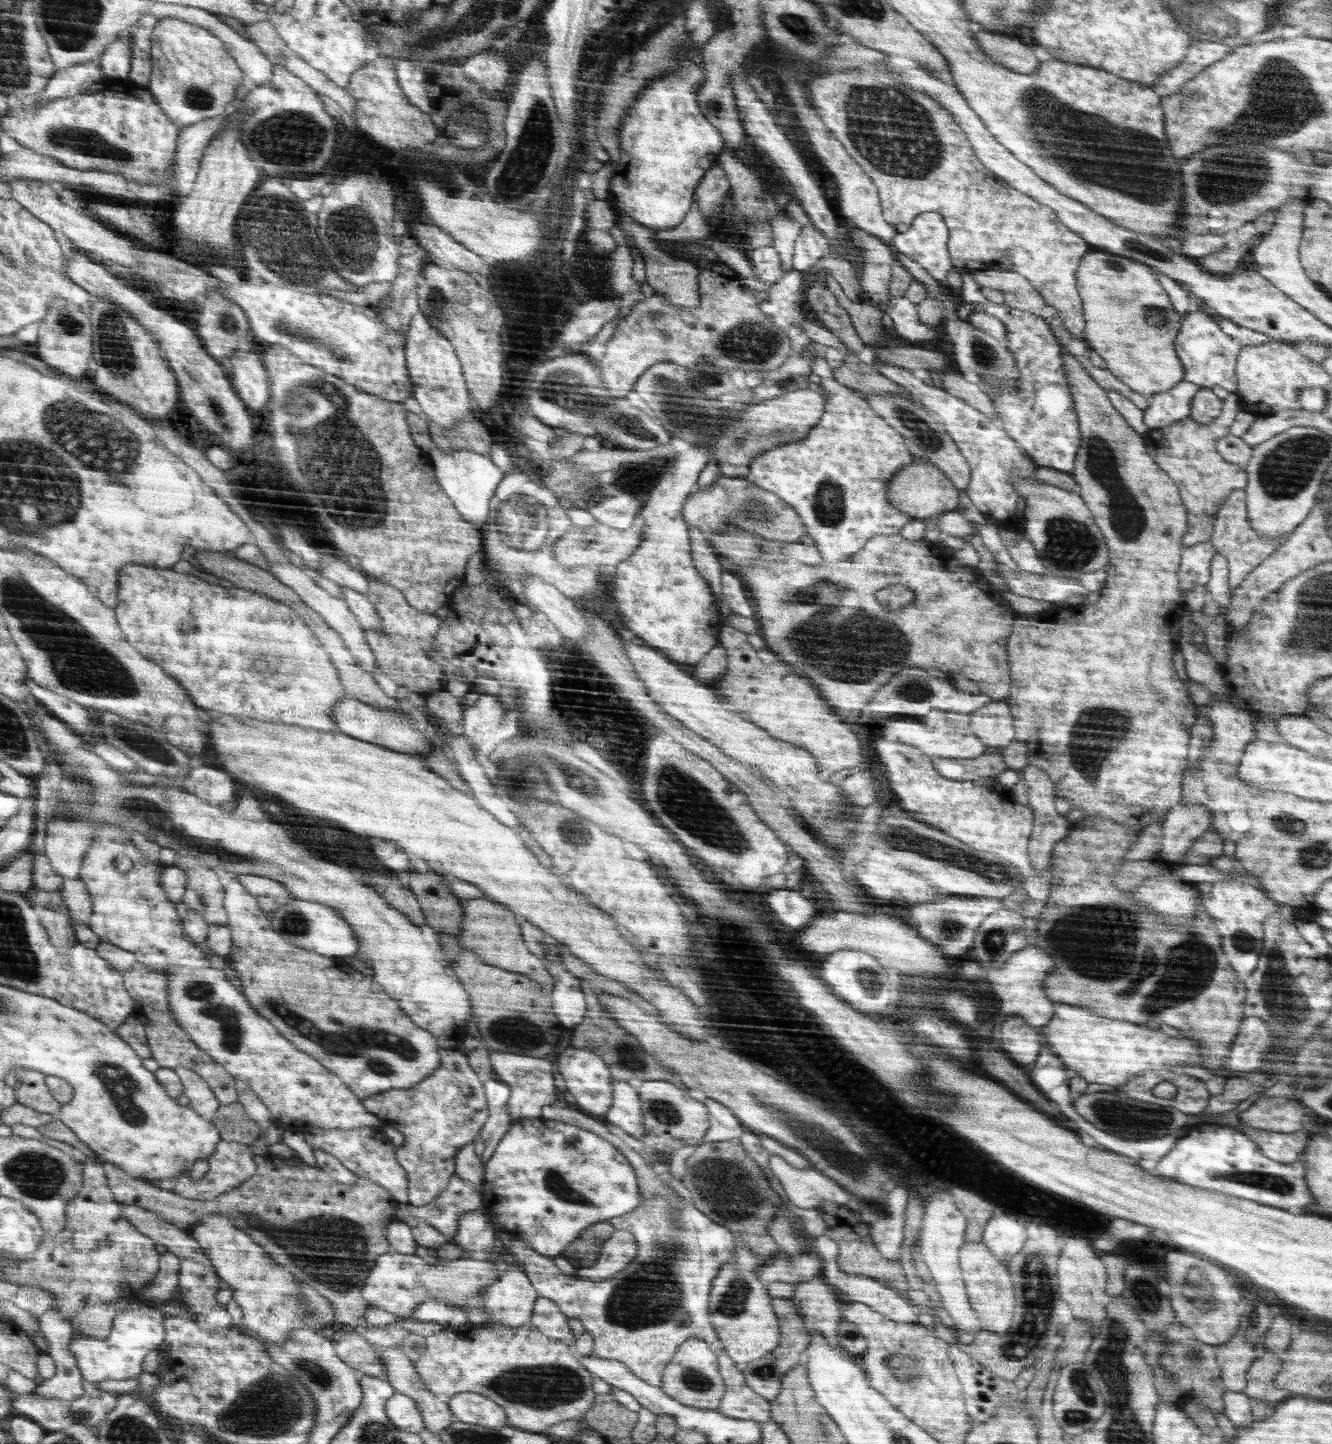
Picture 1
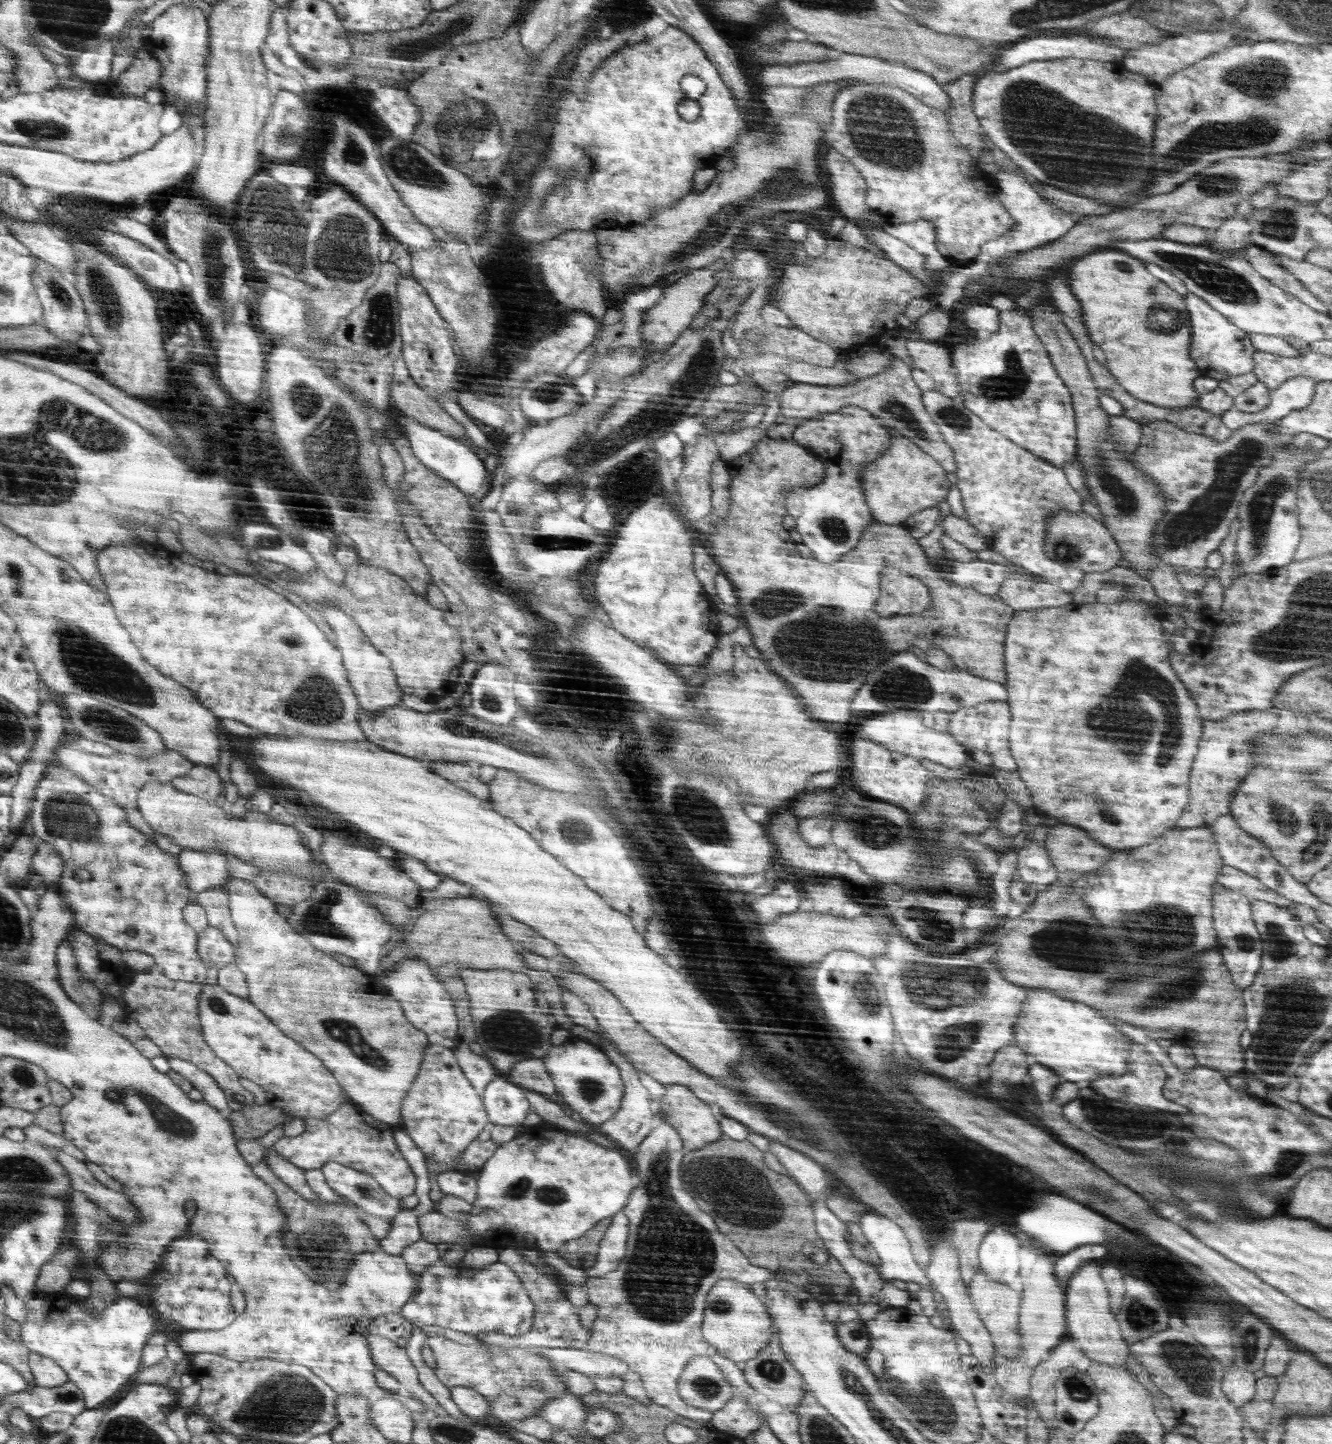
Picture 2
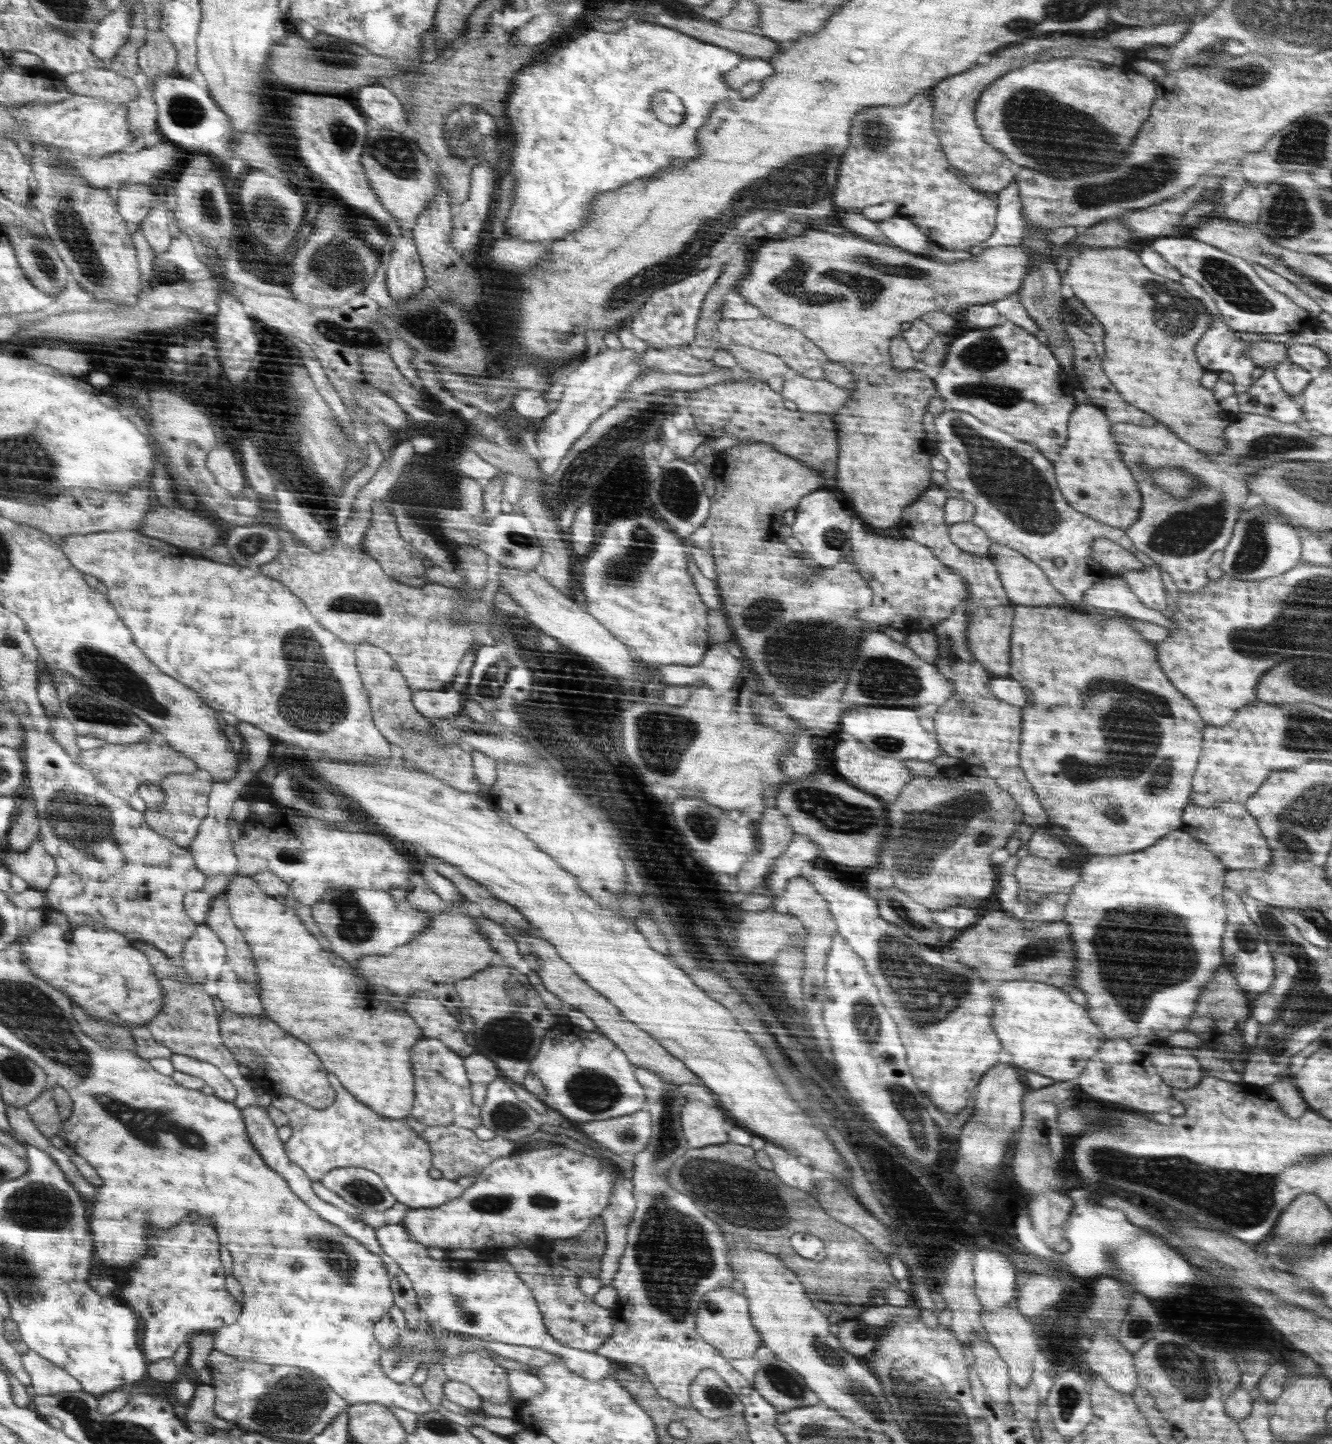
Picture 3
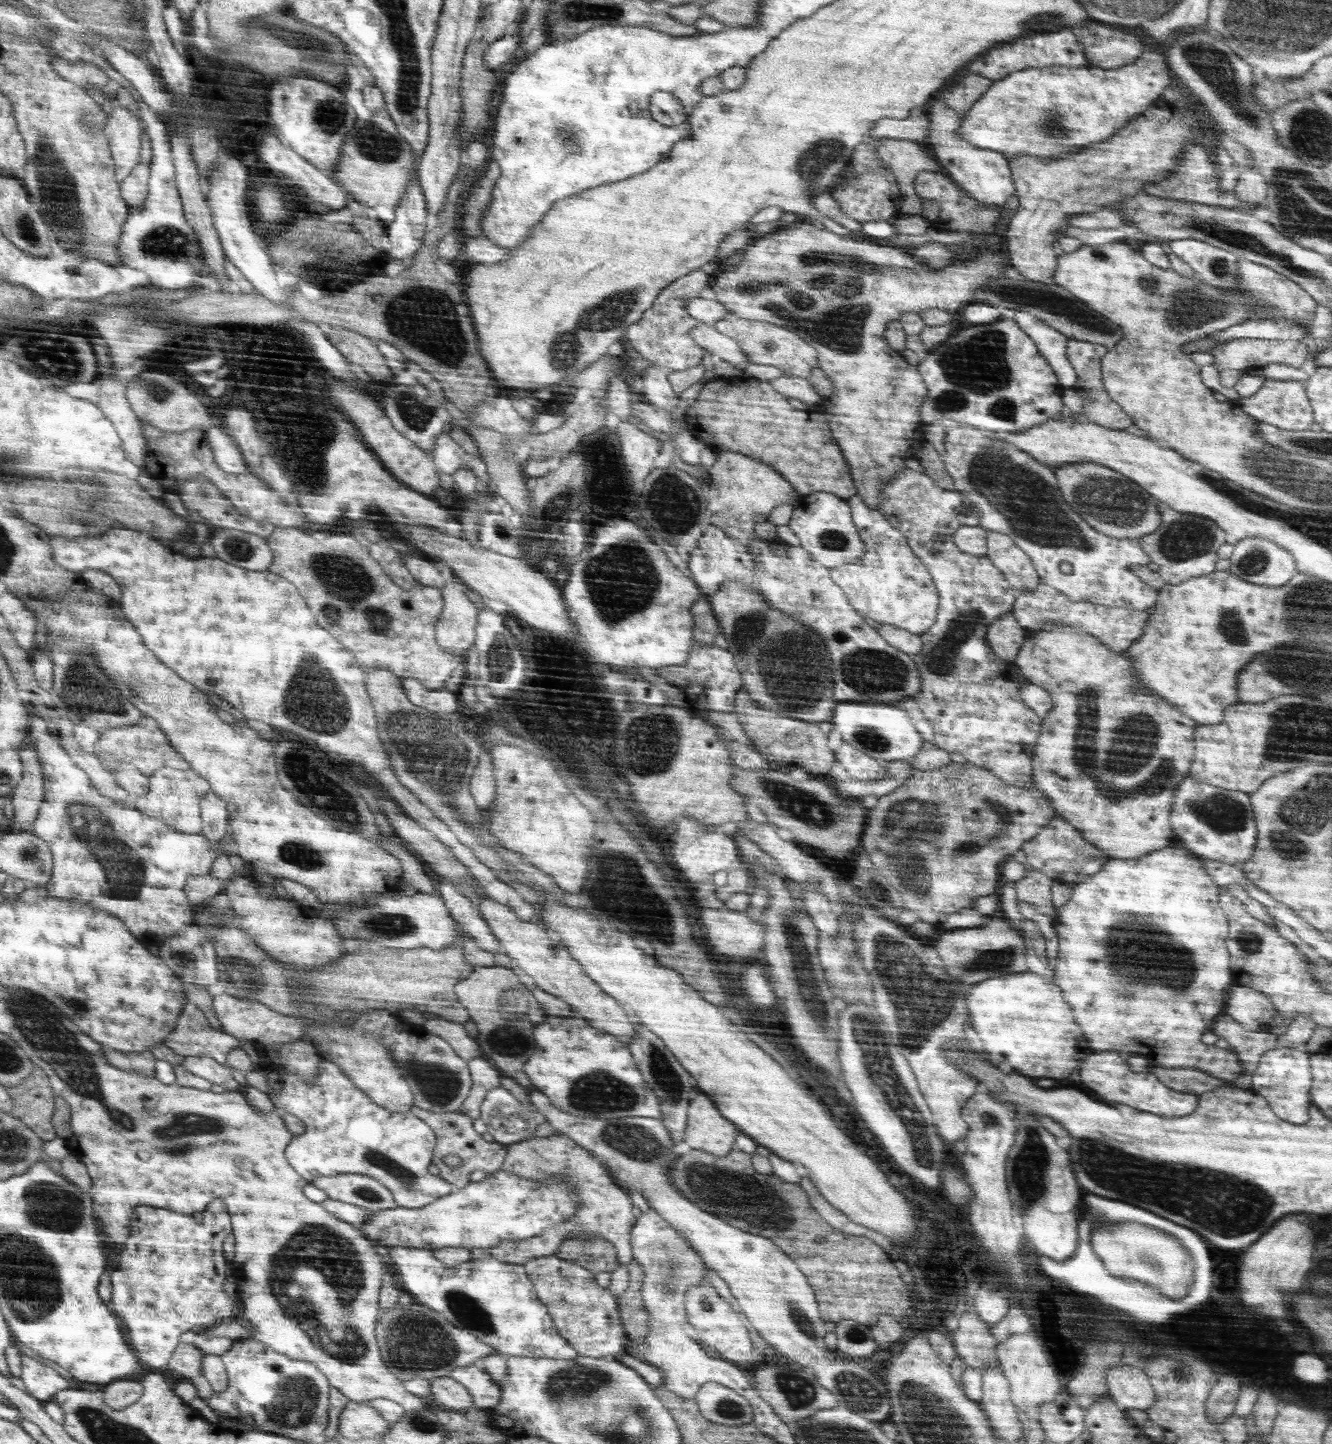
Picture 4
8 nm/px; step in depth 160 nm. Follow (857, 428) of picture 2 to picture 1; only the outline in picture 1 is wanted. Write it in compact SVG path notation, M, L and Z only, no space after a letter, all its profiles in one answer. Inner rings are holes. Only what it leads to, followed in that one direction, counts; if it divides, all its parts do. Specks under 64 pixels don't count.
M796 269L787 272L777 283L769 284L767 288L768 299L760 301L760 309L777 327L785 332L793 343L793 352L810 351L815 356L812 364L812 373L820 376L823 396L828 400L825 412L820 422L802 440L789 443L780 443L772 450L758 456L753 460L749 478L759 488L776 494L792 510L800 516L802 523L806 525L807 535L812 538L816 548L824 561L835 563L848 560L853 555L865 548L865 545L874 536L894 536L902 527L910 523L910 516L902 514L900 510L890 506L886 496L889 495L889 483L897 475L897 472L913 462L914 454L901 435L890 425L873 407L869 401L856 395L856 389L840 384L833 375L833 368L823 358L824 346L814 343L801 329L801 322L807 322L809 317L805 311L805 299L807 291L802 274Z

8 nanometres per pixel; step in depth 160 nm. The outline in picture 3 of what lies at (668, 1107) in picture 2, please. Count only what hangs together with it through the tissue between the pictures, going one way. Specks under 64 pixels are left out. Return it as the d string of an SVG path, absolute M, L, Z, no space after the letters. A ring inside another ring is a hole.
M690 1097L681 1120L690 1149L728 1143L729 1132L724 1130L726 1116L716 1106L708 1106L706 1102Z

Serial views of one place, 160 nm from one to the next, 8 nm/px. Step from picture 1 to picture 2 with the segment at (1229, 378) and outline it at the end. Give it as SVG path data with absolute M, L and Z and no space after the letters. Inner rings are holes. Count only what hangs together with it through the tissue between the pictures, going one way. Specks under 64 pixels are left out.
M1191 292L1185 296L1185 305L1191 324L1189 355L1202 375L1221 381L1246 374L1254 368L1253 354L1257 350L1250 342L1247 332L1232 324L1223 314Z

